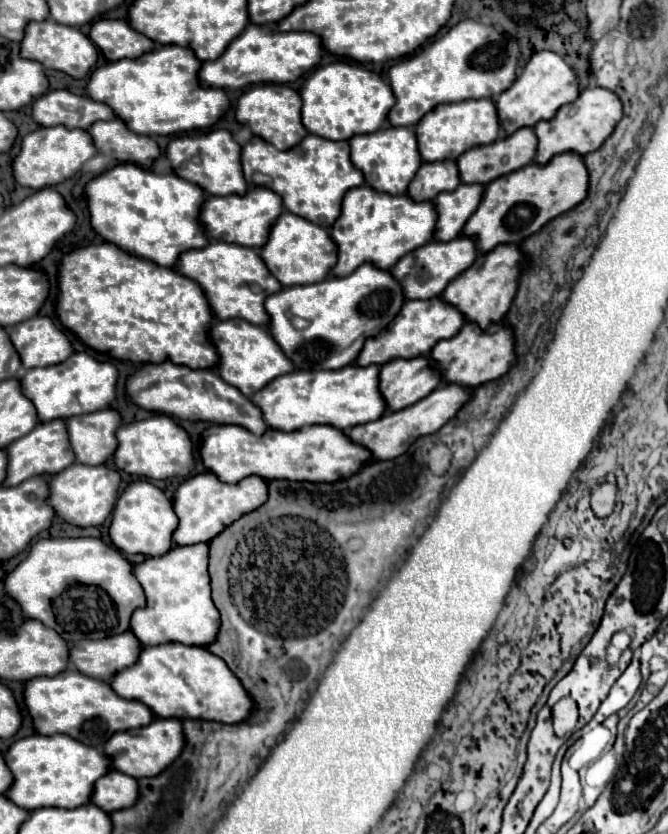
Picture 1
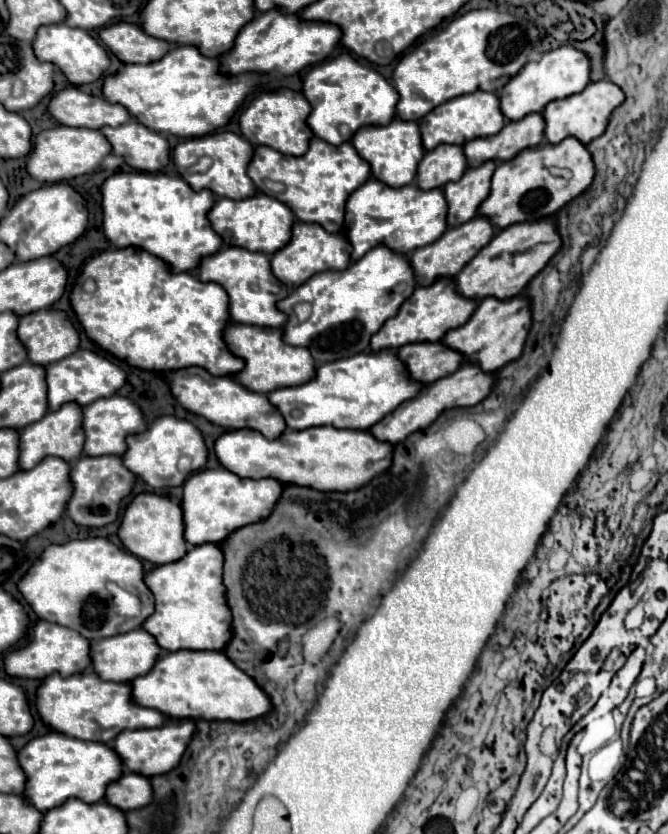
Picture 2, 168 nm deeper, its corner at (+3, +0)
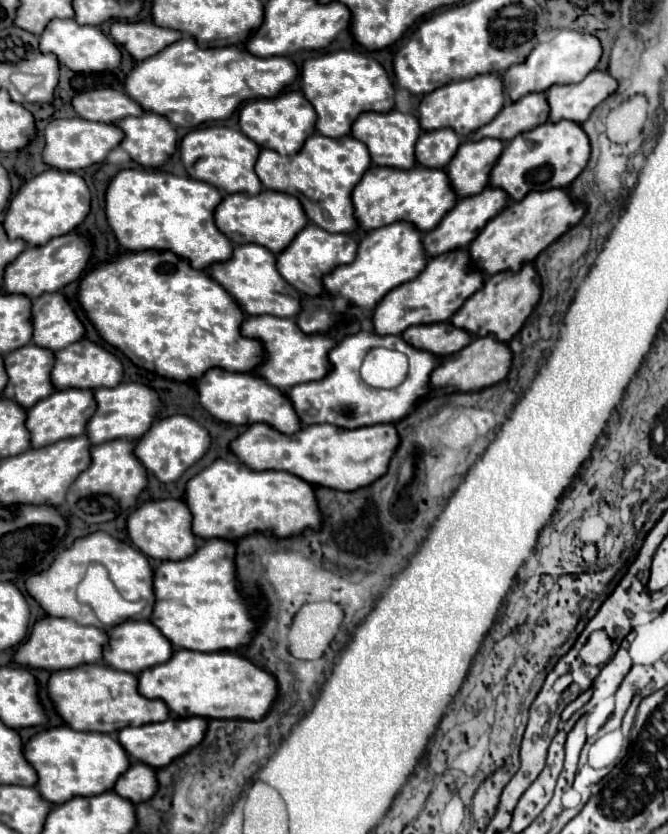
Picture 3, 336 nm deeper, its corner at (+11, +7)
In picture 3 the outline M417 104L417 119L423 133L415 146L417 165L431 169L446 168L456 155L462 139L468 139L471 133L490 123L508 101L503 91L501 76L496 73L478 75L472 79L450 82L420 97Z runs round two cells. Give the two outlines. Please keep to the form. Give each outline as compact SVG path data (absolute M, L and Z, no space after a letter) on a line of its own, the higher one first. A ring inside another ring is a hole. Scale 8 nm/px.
M496 73L478 75L472 79L450 82L420 97L417 104L417 119L423 132L437 129L452 129L461 139L468 139L471 133L490 123L508 101L503 91L501 76Z
M452 129L423 132L415 146L417 165L431 169L446 168L456 155L462 139Z

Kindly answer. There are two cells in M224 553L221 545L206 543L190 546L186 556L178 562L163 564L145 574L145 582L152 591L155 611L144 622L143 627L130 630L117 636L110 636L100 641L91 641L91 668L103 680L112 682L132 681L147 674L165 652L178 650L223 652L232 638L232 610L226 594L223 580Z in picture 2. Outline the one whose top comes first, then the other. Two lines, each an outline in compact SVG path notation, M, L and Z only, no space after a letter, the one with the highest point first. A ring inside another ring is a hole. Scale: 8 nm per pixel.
M206 543L190 546L186 556L178 562L163 564L145 574L145 582L152 591L155 611L144 622L144 630L152 634L165 652L178 650L223 652L232 638L232 610L223 580L224 553L221 545Z
M140 627L100 641L91 641L91 668L103 680L132 683L138 676L147 674L162 654L163 649L158 645L156 638L146 632L144 627Z

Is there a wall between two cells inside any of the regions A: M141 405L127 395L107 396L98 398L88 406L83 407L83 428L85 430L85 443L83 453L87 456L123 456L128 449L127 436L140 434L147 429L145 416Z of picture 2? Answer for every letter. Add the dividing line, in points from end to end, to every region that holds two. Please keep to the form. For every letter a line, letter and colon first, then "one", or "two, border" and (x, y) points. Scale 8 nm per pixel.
A: one

